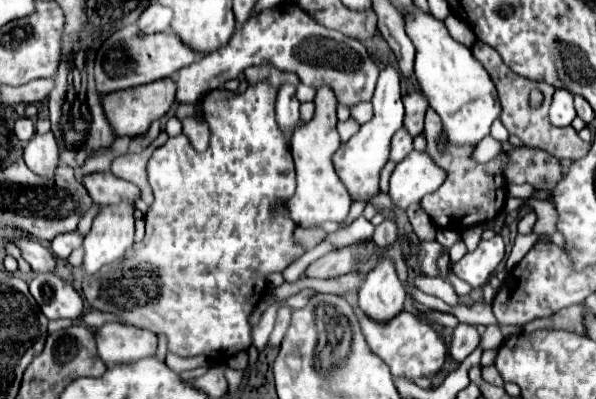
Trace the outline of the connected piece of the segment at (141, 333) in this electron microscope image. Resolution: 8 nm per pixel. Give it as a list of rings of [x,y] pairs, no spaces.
[[[109,322],[97,330],[99,358],[111,364],[131,364],[157,352],[157,334],[129,324]]]

